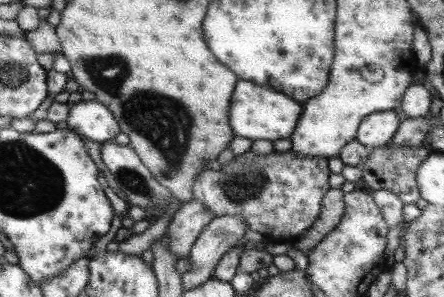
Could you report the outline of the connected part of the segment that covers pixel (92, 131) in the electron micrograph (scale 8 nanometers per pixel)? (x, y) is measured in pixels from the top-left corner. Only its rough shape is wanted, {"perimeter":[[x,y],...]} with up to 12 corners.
{"perimeter":[[94,99],[68,105],[75,135],[103,143],[120,132]]}

